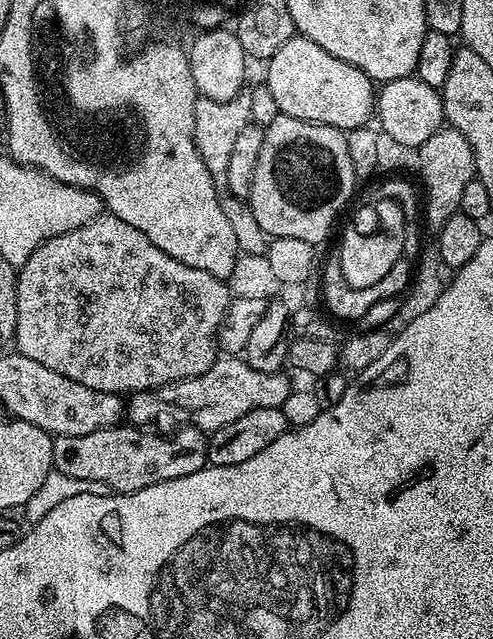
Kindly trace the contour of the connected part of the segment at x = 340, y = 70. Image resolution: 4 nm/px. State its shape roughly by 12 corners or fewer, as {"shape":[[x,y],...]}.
{"shape":[[294,37],[267,60],[282,115],[345,133],[373,118],[374,80]]}

